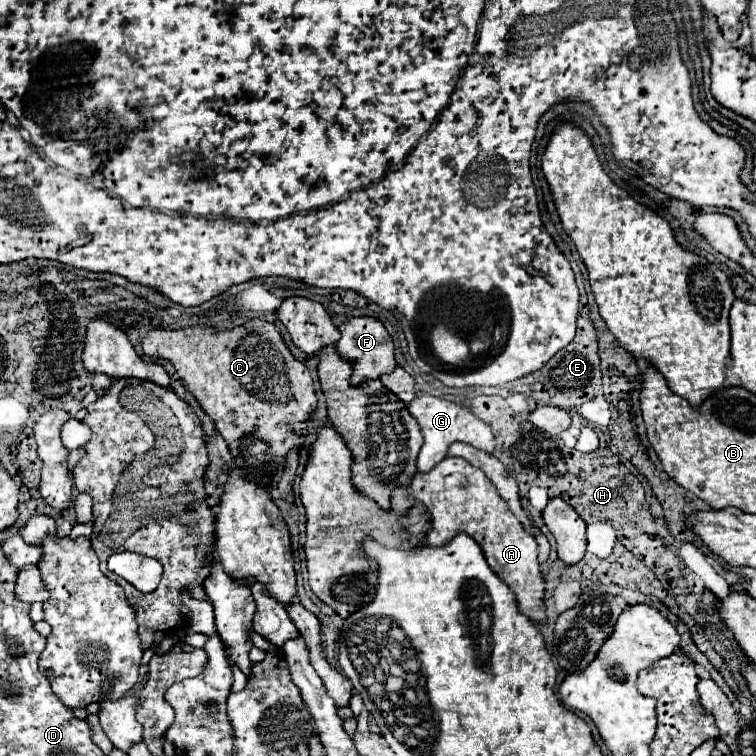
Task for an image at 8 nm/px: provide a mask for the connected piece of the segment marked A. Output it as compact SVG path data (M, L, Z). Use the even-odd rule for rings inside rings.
M445 457L431 471L417 471L409 487L397 487L391 493L391 507L397 513L405 513L415 501L423 501L431 513L431 529L425 535L429 545L445 545L445 541L459 531L473 535L481 545L489 567L513 589L519 611L533 621L545 623L545 607L541 601L545 587L537 561L537 541L509 511L507 503L499 497L495 485L481 469L461 457Z

